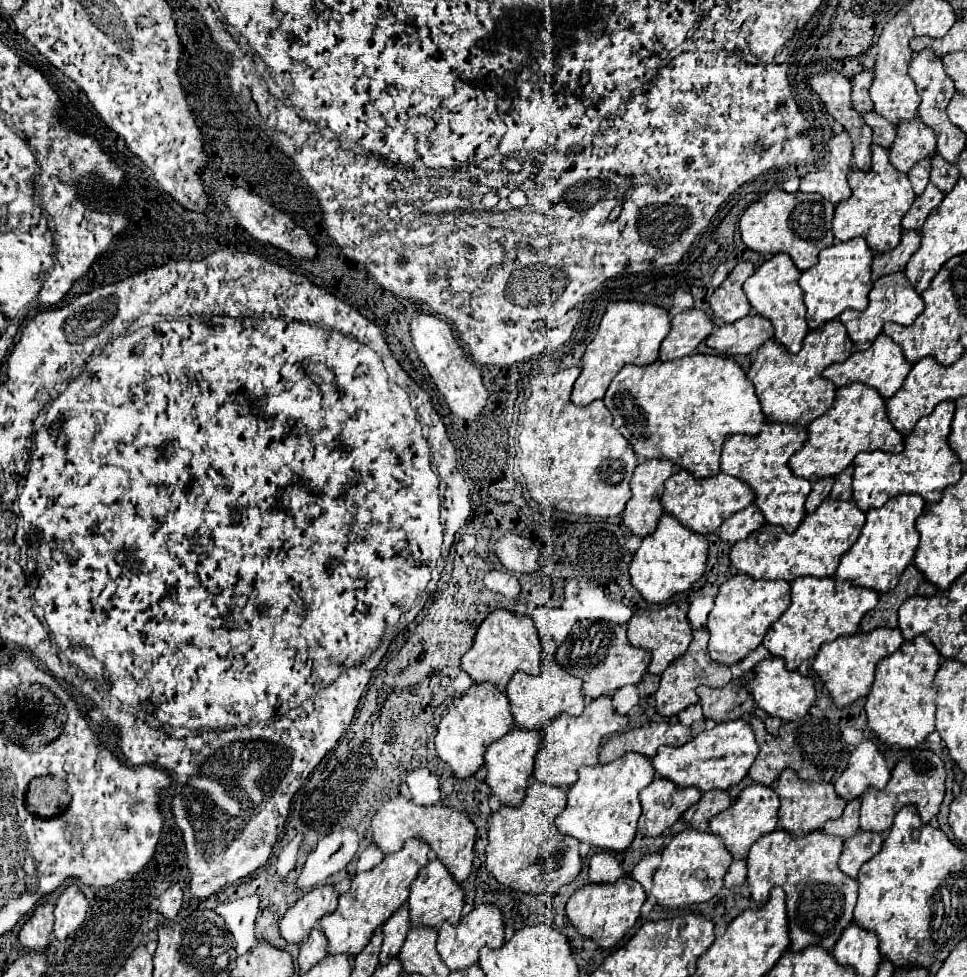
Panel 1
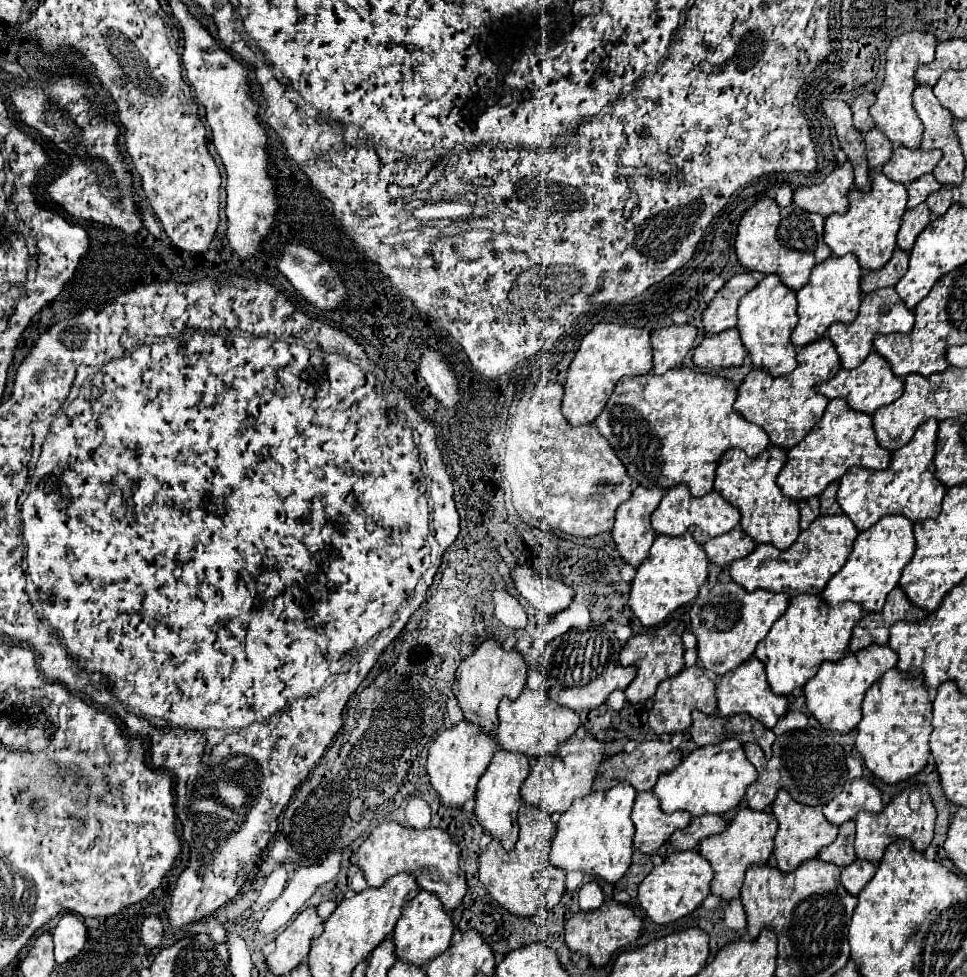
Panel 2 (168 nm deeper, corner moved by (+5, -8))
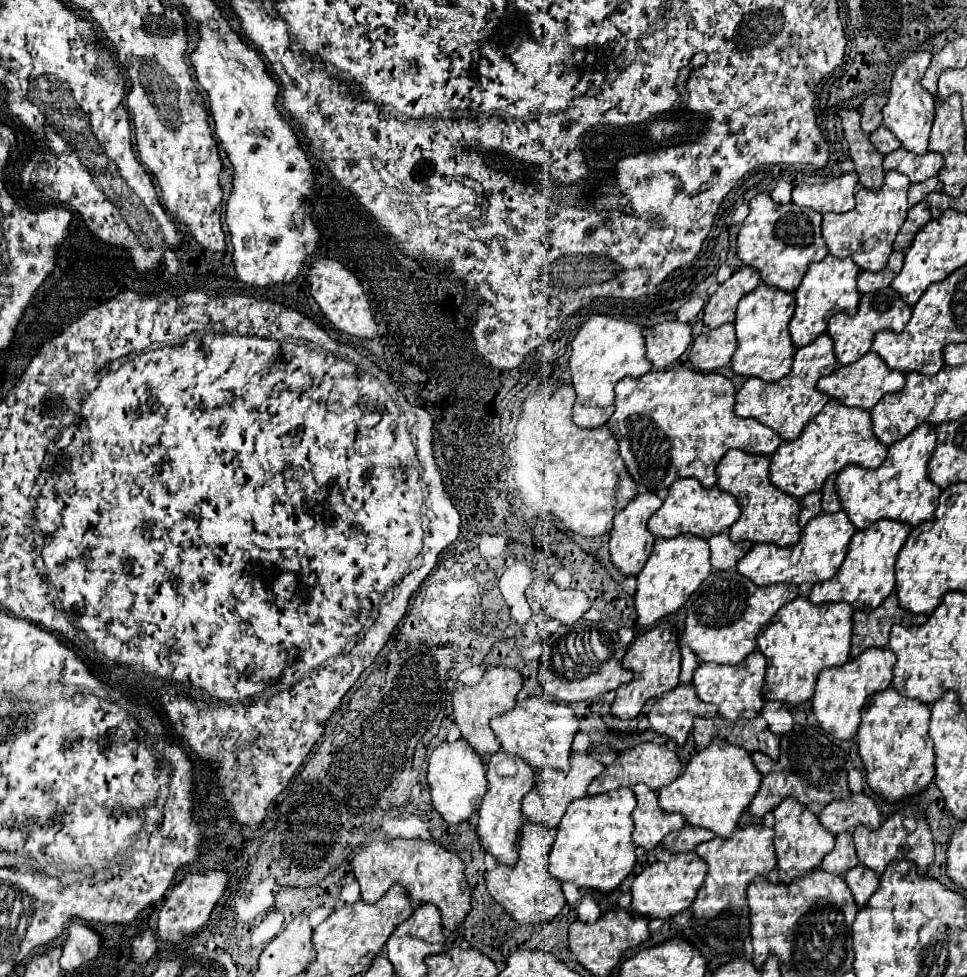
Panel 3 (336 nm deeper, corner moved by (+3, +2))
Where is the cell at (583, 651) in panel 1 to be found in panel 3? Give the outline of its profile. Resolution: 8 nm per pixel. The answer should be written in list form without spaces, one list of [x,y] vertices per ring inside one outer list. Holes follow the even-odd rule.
[[[579,619],[571,627],[561,625],[543,643],[543,655],[541,655],[541,665],[539,665],[539,683],[545,689],[545,693],[551,695],[555,701],[561,701],[561,703],[567,703],[567,705],[587,701],[587,699],[597,697],[601,693],[613,691],[619,685],[629,683],[633,679],[631,671],[621,667],[621,659],[623,659],[625,651],[627,649],[623,649],[617,631],[611,631],[603,621],[591,623],[591,627],[589,627],[589,621],[585,621],[585,619]],[[589,629],[597,629],[601,643],[611,653],[611,657],[605,663],[601,663],[597,671],[589,671],[591,663],[595,661],[595,657],[591,655],[591,649],[589,649]]]

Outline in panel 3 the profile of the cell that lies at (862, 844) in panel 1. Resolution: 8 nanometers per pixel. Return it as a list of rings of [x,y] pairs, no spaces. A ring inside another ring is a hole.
[[[855,867],[845,875],[845,883],[851,889],[851,895],[857,903],[857,907],[867,905],[869,897],[875,893],[875,889],[879,887],[879,877],[871,871],[871,869],[863,869],[863,867]]]

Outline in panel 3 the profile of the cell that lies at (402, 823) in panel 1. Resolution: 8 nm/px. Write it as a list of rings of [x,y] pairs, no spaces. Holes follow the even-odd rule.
[[[381,839],[367,847],[361,847],[359,853],[353,857],[353,873],[361,885],[361,899],[369,905],[379,901],[391,885],[399,883],[417,909],[425,903],[435,905],[441,911],[441,923],[447,931],[457,931],[463,923],[465,915],[471,911],[471,889],[463,875],[463,861],[443,849],[435,841],[421,841],[421,839]]]

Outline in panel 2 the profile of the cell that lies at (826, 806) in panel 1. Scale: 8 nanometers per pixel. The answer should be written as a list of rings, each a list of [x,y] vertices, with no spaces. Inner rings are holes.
[[[785,789],[777,793],[777,799],[773,803],[773,815],[779,821],[779,829],[775,835],[775,859],[777,859],[777,867],[783,873],[797,869],[799,863],[815,857],[821,851],[821,847],[833,843],[837,837],[837,827],[833,827],[833,823],[829,823],[823,813],[815,811],[809,805],[797,803],[795,799],[791,799],[791,795]]]

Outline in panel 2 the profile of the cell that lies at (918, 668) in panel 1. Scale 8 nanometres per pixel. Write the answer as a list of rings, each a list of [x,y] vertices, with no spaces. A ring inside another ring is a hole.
[[[895,667],[889,669],[865,695],[863,719],[857,725],[857,749],[869,771],[885,783],[903,781],[919,773],[929,757],[931,699],[921,679],[905,679]]]

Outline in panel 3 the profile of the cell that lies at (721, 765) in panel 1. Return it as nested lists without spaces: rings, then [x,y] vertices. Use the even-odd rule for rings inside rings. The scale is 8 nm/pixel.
[[[715,739],[707,749],[699,751],[689,761],[677,781],[659,789],[659,807],[667,813],[681,813],[693,827],[703,827],[721,839],[729,839],[737,829],[743,811],[753,801],[759,783],[761,773],[757,773],[751,755],[723,739]]]

